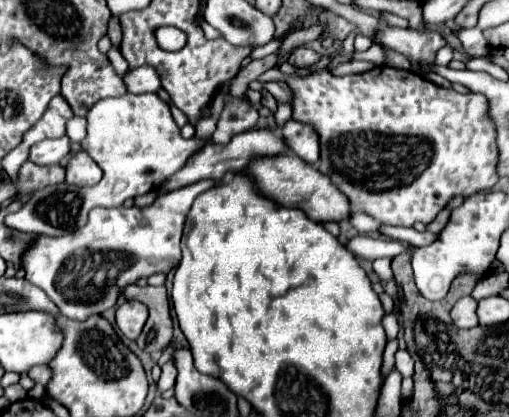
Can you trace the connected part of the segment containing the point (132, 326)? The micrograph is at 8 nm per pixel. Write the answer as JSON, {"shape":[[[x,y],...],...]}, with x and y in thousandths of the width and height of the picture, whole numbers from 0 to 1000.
{"shape":[[[250,719],[230,739],[226,753],[226,772],[234,782],[234,791],[253,811],[253,815],[269,815],[269,806],[281,791],[281,777],[289,767],[289,734],[281,724],[269,719]]]}

